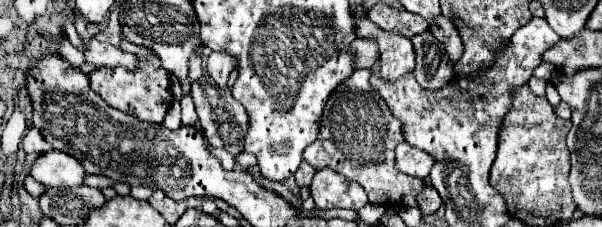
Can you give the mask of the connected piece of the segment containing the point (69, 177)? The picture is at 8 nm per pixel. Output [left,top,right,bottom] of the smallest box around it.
[29,149,85,187]

